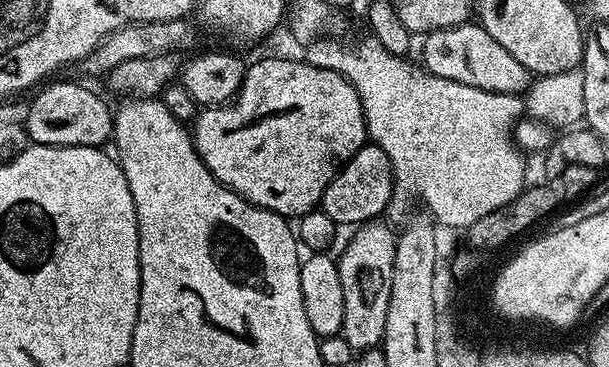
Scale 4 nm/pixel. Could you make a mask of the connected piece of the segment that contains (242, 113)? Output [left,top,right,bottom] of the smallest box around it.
[192,57,368,219]

